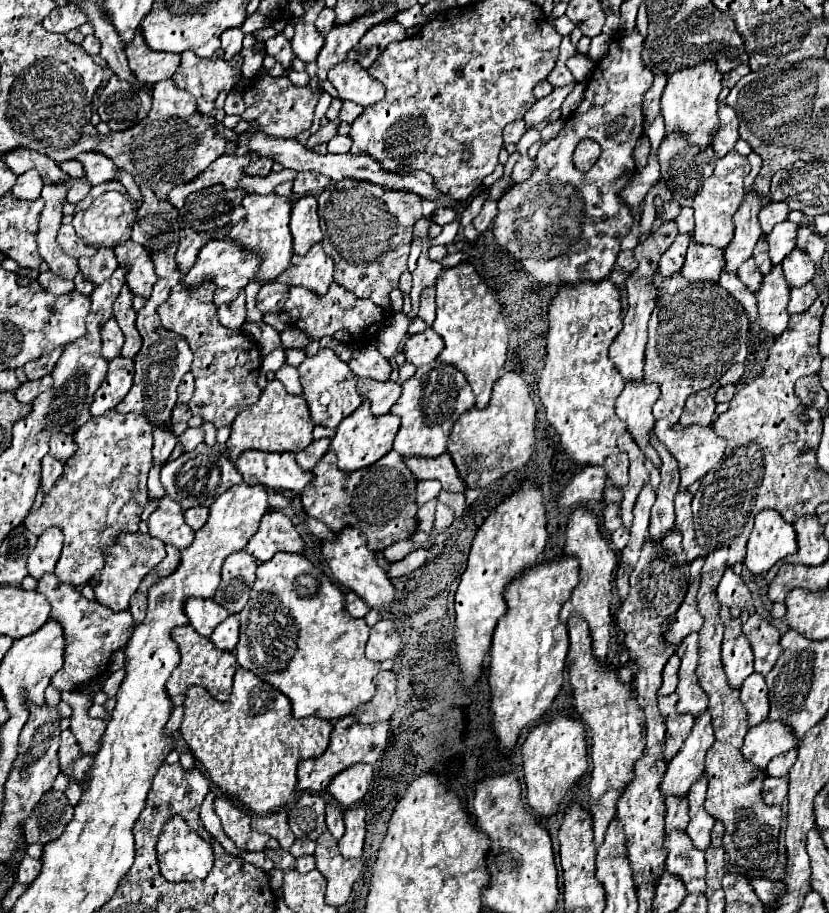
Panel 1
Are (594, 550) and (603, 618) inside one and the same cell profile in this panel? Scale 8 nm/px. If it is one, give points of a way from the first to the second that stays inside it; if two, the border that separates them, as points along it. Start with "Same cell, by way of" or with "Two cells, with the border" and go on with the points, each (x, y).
Same cell, by way of (590, 586)

